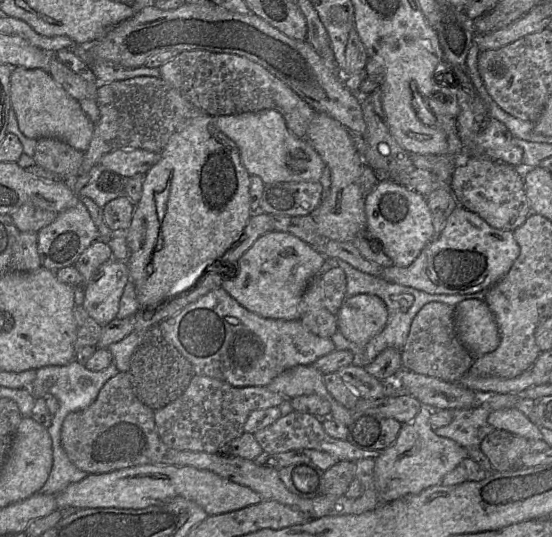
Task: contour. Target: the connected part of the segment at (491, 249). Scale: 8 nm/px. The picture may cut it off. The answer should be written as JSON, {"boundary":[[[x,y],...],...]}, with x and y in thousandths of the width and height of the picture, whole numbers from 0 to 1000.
{"boundary":[[[830,382],[793,441],[779,449],[737,497],[696,497],[688,516],[779,547],[857,547],[908,521],[942,473],[929,430],[891,423],[866,399]]]}

